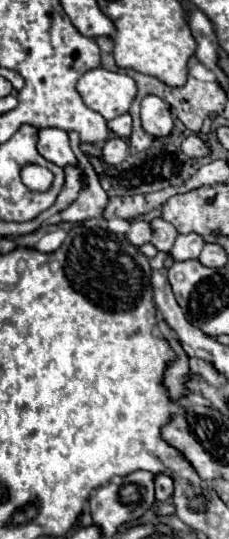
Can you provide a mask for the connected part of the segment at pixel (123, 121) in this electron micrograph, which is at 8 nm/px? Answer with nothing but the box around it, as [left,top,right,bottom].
[107,113,131,137]

